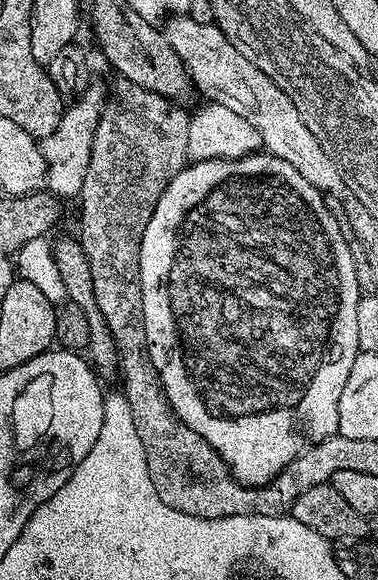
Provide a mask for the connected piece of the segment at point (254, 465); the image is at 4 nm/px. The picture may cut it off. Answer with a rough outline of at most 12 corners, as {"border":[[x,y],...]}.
{"border":[[274,155],[139,249],[175,414],[248,487],[337,434],[350,240]]}

